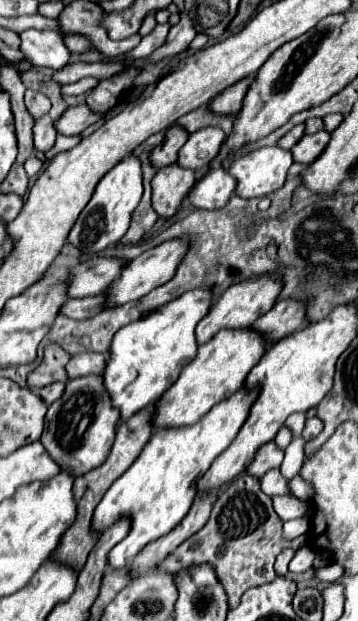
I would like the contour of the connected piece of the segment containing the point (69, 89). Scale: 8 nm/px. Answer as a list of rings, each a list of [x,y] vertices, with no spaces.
[[[85,77],[79,80],[78,82],[63,85],[61,89],[61,93],[63,96],[65,95],[79,95],[91,91],[99,81],[94,77]]]

